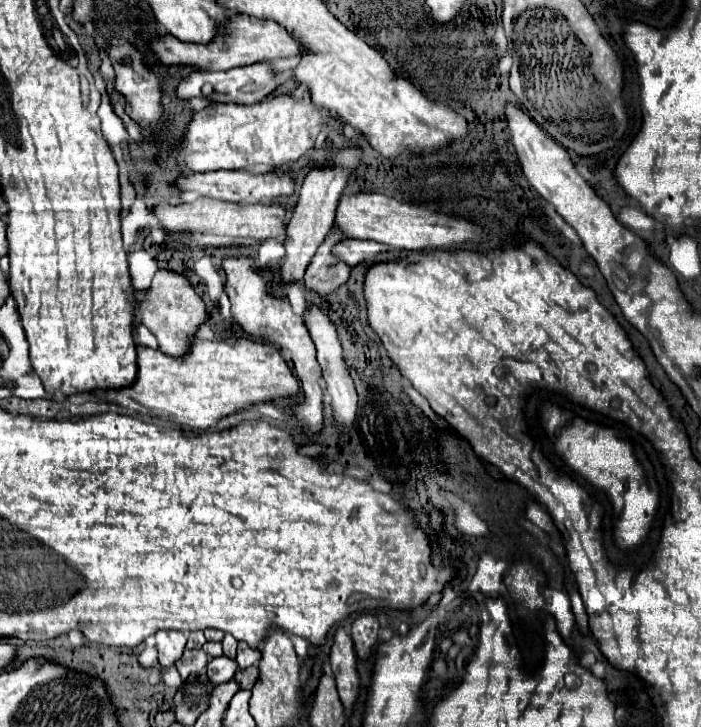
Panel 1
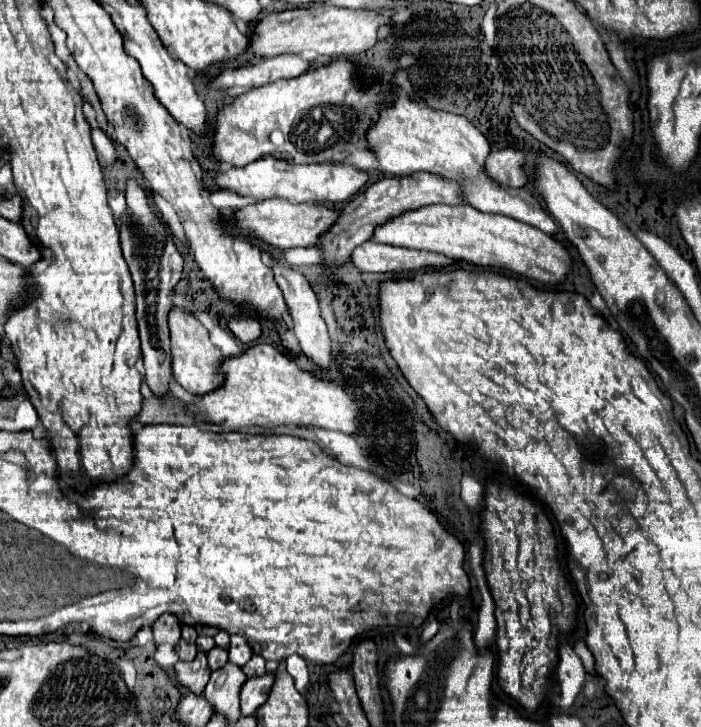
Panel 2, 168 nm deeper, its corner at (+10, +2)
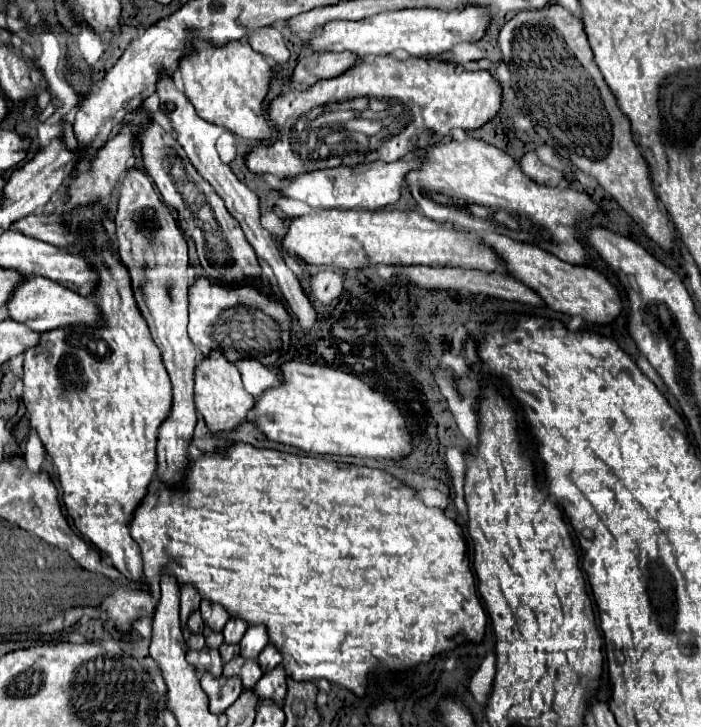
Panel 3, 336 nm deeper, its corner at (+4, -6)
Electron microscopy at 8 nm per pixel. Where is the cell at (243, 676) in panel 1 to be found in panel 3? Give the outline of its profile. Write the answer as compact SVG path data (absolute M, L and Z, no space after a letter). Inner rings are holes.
M268 643L268 645L262 649L258 661L260 661L260 665L262 665L262 671L270 671L270 669L274 669L274 667L278 667L278 665L282 663L282 655L280 655L280 651L278 651L272 643Z

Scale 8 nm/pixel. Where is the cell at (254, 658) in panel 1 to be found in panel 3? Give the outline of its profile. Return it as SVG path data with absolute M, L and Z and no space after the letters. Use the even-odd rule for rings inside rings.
M250 625L240 641L240 655L246 659L258 657L258 653L266 647L266 643L268 643L266 627L264 625Z

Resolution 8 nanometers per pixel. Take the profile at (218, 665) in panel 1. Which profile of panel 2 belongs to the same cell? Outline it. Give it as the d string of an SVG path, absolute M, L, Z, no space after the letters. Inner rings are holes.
M214 647L214 649L208 651L208 667L210 667L210 671L220 669L222 665L226 665L226 661L228 661L228 651L226 649Z

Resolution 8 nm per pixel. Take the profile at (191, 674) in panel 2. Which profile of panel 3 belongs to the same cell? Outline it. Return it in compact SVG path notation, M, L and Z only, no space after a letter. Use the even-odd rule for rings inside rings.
M208 649L208 655L210 655L210 665L208 665L208 671L218 675L222 673L222 657L220 657L220 651L218 649Z

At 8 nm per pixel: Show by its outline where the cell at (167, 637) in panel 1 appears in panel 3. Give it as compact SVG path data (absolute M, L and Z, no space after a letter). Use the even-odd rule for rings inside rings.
M182 585L182 603L180 603L180 613L182 613L182 625L186 627L186 621L188 621L188 615L200 607L200 593L194 585Z

